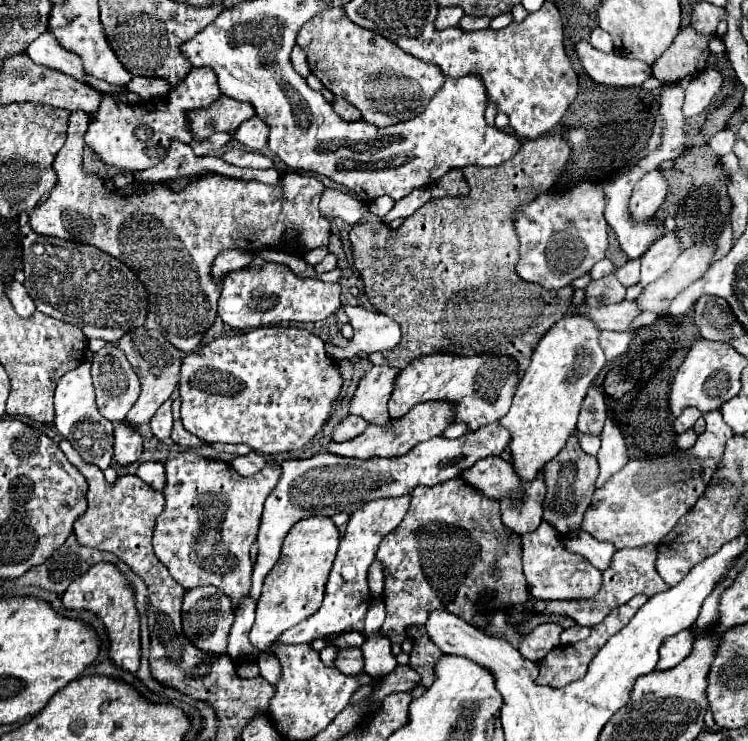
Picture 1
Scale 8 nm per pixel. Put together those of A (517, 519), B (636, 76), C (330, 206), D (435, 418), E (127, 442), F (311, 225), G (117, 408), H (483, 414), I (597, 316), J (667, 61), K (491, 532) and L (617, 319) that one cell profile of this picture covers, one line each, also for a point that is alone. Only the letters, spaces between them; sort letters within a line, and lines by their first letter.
A
B
C
D
E
F
G
H
I L
J
K

